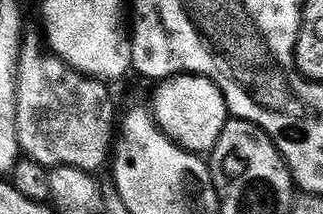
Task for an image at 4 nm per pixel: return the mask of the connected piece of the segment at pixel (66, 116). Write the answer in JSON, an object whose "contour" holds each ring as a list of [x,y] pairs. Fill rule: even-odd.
{"contour":[[[25,40],[18,60],[17,137],[22,152],[27,158],[36,160],[47,169],[74,167],[96,173],[105,163],[107,166],[116,135],[118,112],[116,113],[112,95],[107,88],[109,86],[103,80],[70,69],[55,55],[43,55],[43,44],[40,41],[39,43]]]}

